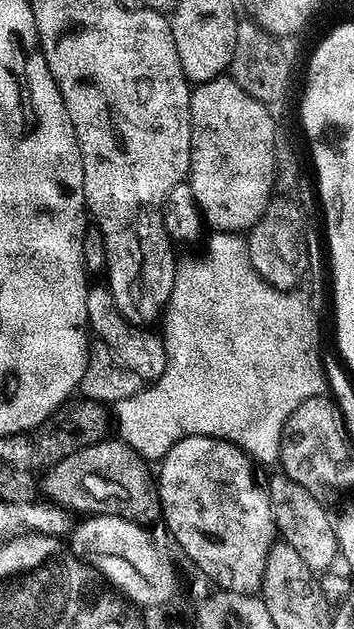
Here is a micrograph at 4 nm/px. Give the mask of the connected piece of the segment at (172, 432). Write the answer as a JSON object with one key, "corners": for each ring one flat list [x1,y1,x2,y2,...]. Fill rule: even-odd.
{"corners":[[212,232,209,237,201,256,183,257,177,263,174,286,162,313,166,370,157,380,141,387,138,394,115,405,114,420,120,423,118,436,148,462,159,461,165,445,176,444,183,436,213,436,236,444,257,465,275,465,290,414,306,398,329,391,321,360,320,332,311,306,302,297,266,283,254,270,243,235],[152,436,161,436,165,445,155,444]]}

